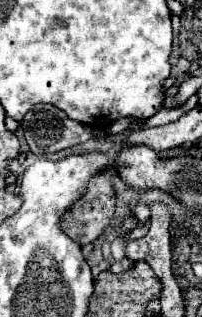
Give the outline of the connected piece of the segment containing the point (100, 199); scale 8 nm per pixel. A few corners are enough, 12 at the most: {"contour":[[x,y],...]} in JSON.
{"contour":[[111,167],[63,217],[79,245],[95,241],[115,213]]}

